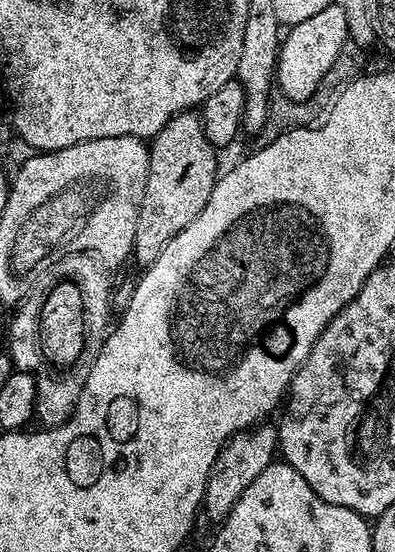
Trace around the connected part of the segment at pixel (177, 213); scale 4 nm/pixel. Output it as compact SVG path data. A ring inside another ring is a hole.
M195 112L174 115L151 138L148 145L148 174L146 175L146 191L138 211L138 227L134 239L134 257L141 261L141 266L152 264L158 255L198 215L202 215L202 207L210 199L210 191L214 191L218 168L216 169L218 151L208 142L199 116Z

